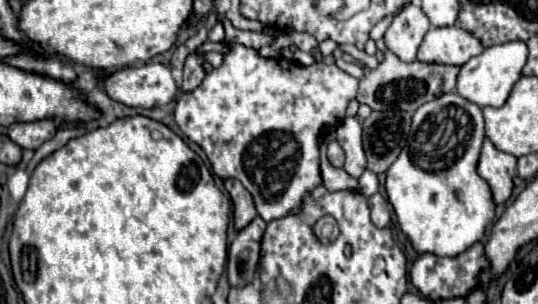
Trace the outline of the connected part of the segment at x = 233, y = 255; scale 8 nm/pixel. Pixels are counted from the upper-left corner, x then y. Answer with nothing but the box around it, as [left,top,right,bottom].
[228,217,266,285]

